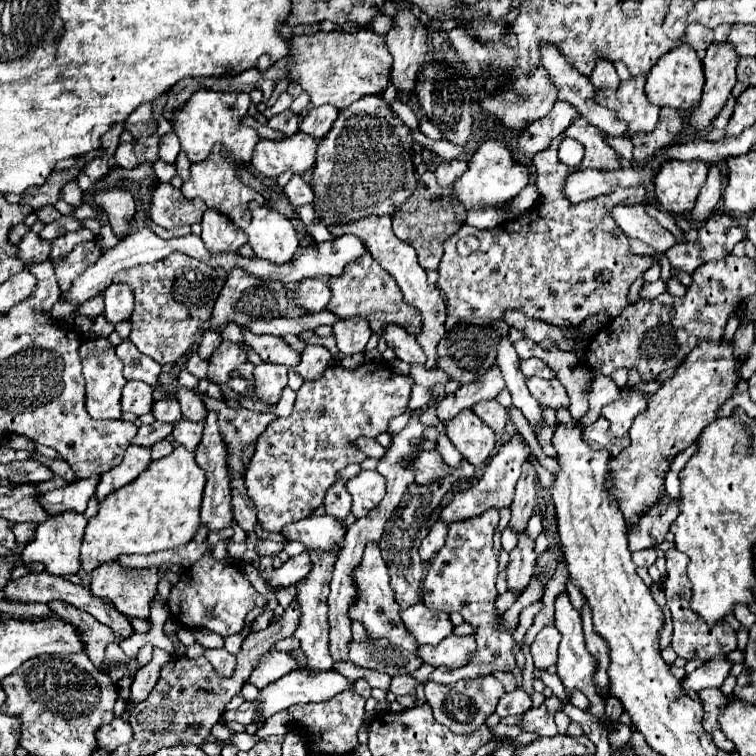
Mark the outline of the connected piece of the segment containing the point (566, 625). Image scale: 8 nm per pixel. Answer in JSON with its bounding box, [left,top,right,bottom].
[556,594,604,718]

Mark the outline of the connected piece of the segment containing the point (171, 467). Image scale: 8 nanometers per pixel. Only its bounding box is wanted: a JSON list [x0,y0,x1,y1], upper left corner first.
[80,446,206,572]

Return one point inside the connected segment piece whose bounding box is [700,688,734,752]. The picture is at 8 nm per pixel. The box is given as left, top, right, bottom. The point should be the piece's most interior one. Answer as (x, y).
(712, 699)

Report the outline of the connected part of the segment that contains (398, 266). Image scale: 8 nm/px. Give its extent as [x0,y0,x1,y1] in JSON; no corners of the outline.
[330,216,446,370]

